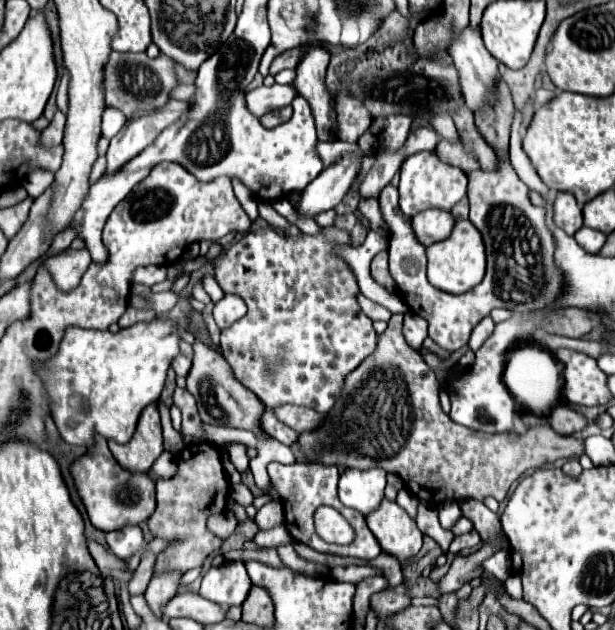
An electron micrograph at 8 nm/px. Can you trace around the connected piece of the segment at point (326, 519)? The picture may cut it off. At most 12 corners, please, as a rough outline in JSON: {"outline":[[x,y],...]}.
{"outline":[[330,506],[314,514],[316,532],[332,544],[354,538],[350,524]]}

